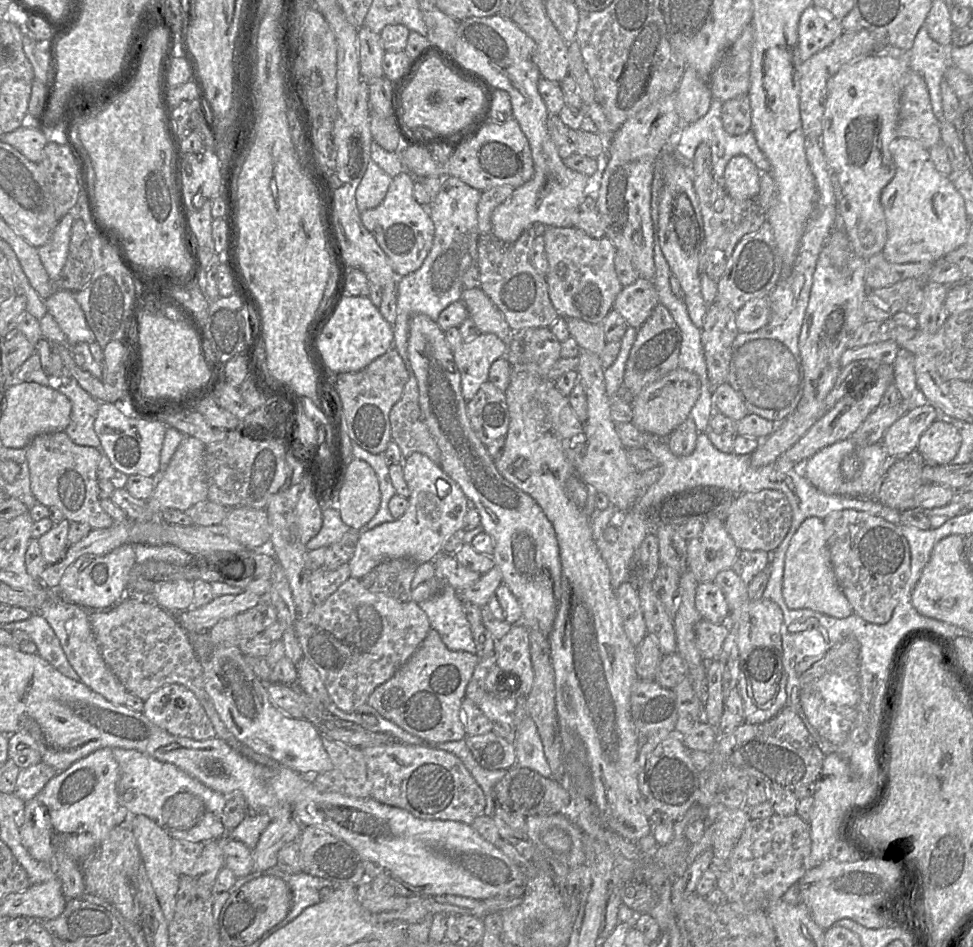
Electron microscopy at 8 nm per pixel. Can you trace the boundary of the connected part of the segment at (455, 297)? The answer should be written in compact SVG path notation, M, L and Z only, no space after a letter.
M456 177L443 178L436 199L427 207L435 227L431 250L418 270L398 278L397 318L393 325L394 342L409 375L414 374L407 349L411 318L416 314L425 314L437 321L442 310L461 300L464 289L463 274L475 264L477 258L477 206L481 193L482 191L472 188Z

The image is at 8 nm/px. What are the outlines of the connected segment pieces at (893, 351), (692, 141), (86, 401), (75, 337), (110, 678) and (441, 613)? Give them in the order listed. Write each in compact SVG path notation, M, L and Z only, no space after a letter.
M884 341L870 344L860 348L847 349L841 356L841 368L852 362L862 362L866 369L859 369L859 377L864 377L868 370L876 371L881 364L892 365L897 357L900 347L893 341Z
M713 98L706 114L691 124L683 125L678 133L670 137L670 145L664 149L663 154L672 154L683 165L691 165L696 149L700 143L706 143L711 149L712 171L714 176L722 182L724 170L729 160L736 155L747 156L760 171L771 173L771 164L759 148L751 130L741 135L728 134L722 124L721 110L723 102Z
M74 377L71 378L70 383L66 386L53 382L50 387L57 389L71 402L70 423L64 432L75 444L91 446L103 453L100 440L94 431L94 421L99 404L103 402L98 402L83 390Z
M56 290L44 300L48 313L39 320L42 336L52 344L65 346L72 354L82 354L84 363L80 368L103 379L102 364L93 358L89 349L89 344L95 342L95 335L87 324L84 312L75 300L73 292L77 291Z
M62 600L45 602L38 613L52 627L70 665L80 676L82 682L109 702L115 705L125 705L128 691L104 661L90 625L88 611L68 600Z
M444 584L437 594L418 605L426 613L431 629L438 632L448 649L476 653L463 602L457 597L455 589Z

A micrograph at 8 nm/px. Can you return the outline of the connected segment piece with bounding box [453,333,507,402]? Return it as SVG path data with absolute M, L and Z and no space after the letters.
M479 333L453 350L454 361L461 375L462 395L467 402L474 398L483 383L489 381L491 365L505 357L506 352L507 341L491 333Z

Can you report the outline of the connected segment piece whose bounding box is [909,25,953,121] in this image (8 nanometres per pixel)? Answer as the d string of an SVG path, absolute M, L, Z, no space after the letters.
M922 25L909 50L909 67L924 78L933 113L939 121L944 118L941 82L950 65L953 65L950 58L950 46L934 41Z

